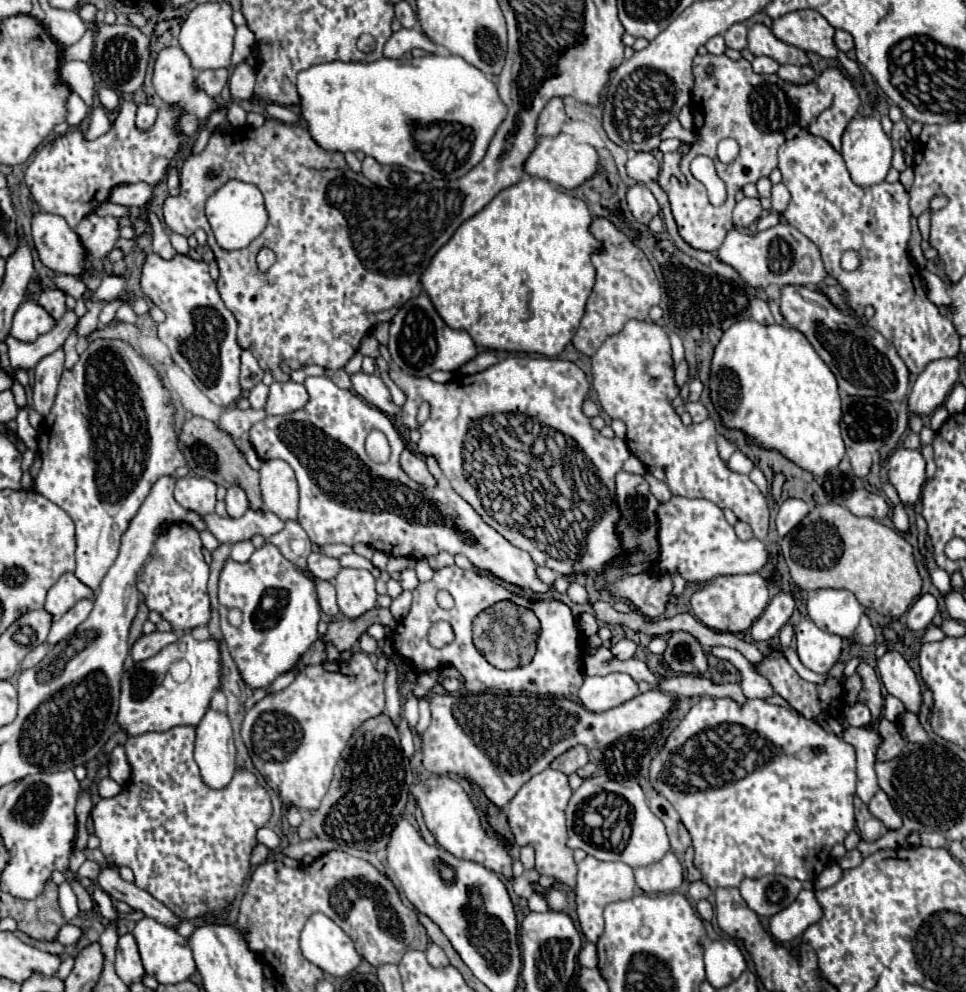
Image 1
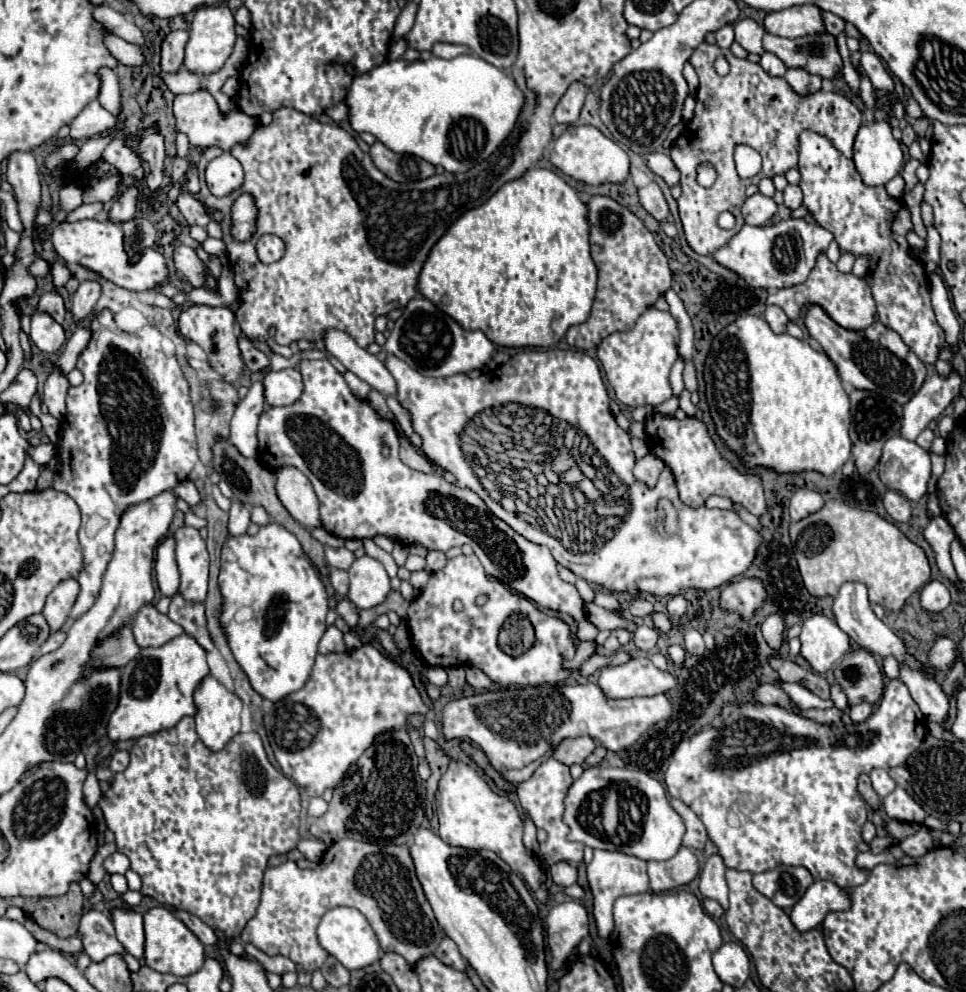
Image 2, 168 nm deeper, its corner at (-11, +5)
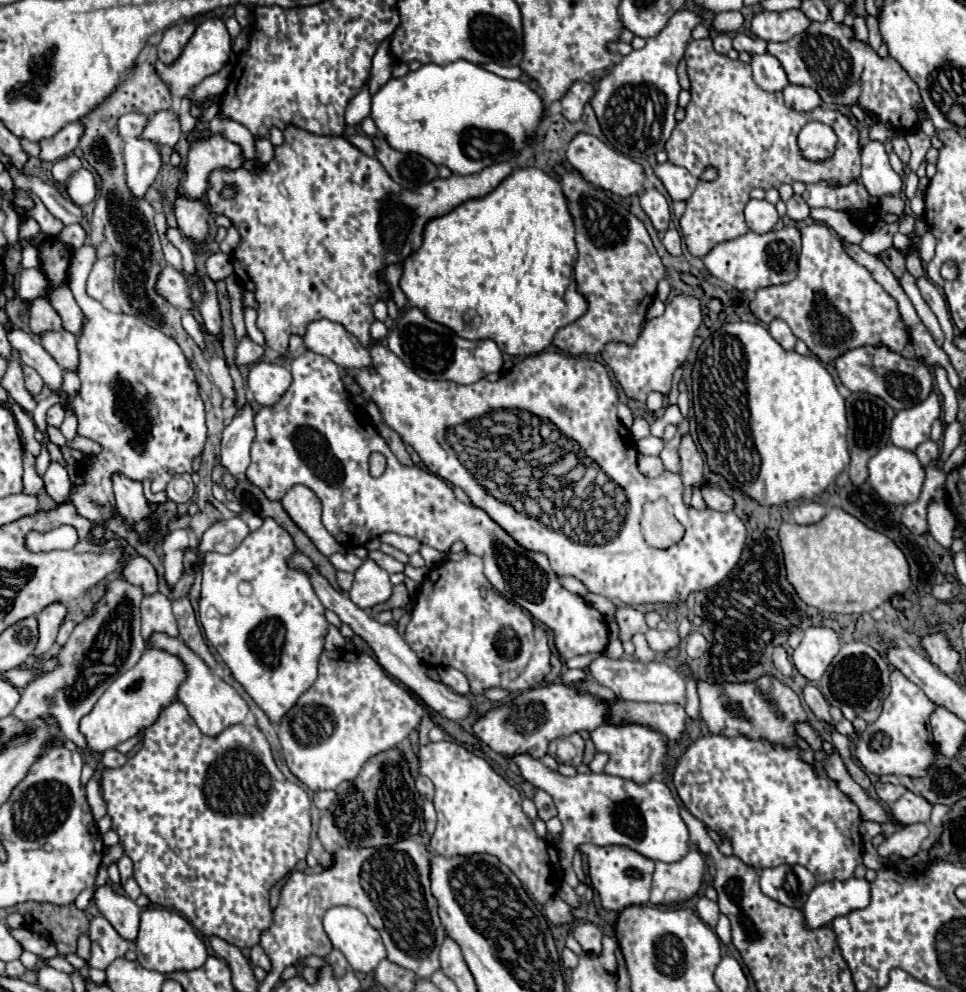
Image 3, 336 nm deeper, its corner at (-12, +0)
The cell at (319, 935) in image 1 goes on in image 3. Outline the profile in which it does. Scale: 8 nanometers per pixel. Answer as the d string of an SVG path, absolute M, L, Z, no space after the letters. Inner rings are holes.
M334 906L324 914L322 924L324 924L324 932L328 934L332 946L346 956L346 960L354 972L366 972L368 974L380 964L380 960L386 958L386 948L382 944L380 934L368 924L366 916L358 908Z

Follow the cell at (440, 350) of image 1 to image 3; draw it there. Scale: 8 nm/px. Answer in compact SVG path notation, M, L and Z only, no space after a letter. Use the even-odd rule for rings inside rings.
M408 308L386 340L388 348L424 380L452 380L456 384L474 384L490 372L502 368L502 352L492 340L466 340L450 328L432 322L418 308Z

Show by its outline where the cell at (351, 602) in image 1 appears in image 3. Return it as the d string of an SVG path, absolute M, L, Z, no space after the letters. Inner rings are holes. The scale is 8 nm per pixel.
M366 558L364 564L354 574L354 584L348 592L350 600L360 606L362 610L368 610L376 604L382 604L392 594L392 582L384 568L380 568L374 560Z

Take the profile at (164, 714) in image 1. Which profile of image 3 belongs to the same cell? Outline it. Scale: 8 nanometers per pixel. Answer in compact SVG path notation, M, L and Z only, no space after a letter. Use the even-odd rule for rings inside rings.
M148 648L142 654L140 662L128 672L120 674L120 678L116 678L102 694L102 698L96 702L94 710L82 718L80 732L86 736L88 748L92 752L102 754L136 736L140 730L152 726L152 722L160 718L160 710L164 710L168 702L178 700L176 690L182 686L184 678L186 666L178 656L168 654L166 650L160 648Z

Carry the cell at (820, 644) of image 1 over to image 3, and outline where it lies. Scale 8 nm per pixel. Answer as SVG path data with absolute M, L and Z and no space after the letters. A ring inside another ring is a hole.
M812 626L804 632L804 638L800 646L794 650L792 660L804 678L816 682L822 678L824 670L830 666L838 650L840 638L832 628Z

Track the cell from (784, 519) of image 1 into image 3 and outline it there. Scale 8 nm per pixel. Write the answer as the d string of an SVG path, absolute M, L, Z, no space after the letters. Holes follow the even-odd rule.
M800 502L794 510L792 510L792 518L796 524L816 524L818 520L822 520L826 514L826 508L818 502Z

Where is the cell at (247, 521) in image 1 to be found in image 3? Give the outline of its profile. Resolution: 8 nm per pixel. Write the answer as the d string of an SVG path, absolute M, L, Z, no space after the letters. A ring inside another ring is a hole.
M176 474L176 476L168 482L168 486L166 486L168 498L174 500L176 504L186 504L186 502L190 502L192 496L194 496L194 492L196 492L194 482L190 482L190 480L192 480L192 478L190 478L188 474ZM176 480L182 480L182 482L176 484Z

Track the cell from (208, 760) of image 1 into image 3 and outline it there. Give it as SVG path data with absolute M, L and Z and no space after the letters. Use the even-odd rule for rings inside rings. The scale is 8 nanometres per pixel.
M154 634L152 640L150 640L152 646L156 648L164 648L168 650L170 654L176 654L184 664L186 664L186 670L188 670L188 678L186 682L180 686L178 690L178 698L180 702L188 708L190 716L194 718L196 726L200 728L202 734L210 736L210 738L216 738L218 734L222 734L228 726L234 726L234 724L242 724L246 714L248 714L248 704L240 698L240 694L230 686L226 684L224 680L220 680L218 676L214 676L208 666L202 662L202 658L198 658L182 640L178 638L170 638L166 634Z

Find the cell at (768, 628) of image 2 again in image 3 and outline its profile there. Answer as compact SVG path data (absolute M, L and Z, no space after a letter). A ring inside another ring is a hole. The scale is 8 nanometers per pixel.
M782 644L776 646L776 650L774 650L774 654L772 654L772 660L774 660L774 666L776 666L784 676L790 676L792 664L790 664L788 654L786 654L786 648L784 648Z

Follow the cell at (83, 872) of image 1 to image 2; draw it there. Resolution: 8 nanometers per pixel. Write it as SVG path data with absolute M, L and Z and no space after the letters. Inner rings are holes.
M117 851L105 859L105 869L107 869L107 873L121 873L123 875L129 869L129 859Z

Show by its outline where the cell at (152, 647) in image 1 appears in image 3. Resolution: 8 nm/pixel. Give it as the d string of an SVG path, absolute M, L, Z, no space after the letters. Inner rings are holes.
M160 592L142 600L142 636L146 638L146 642L150 642L152 634L156 632L178 638L178 626L172 616L172 604Z

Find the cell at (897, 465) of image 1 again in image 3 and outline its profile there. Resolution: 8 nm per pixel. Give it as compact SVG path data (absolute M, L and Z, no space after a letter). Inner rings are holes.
M888 444L870 458L868 470L868 482L884 502L912 504L920 498L926 472L912 450Z

